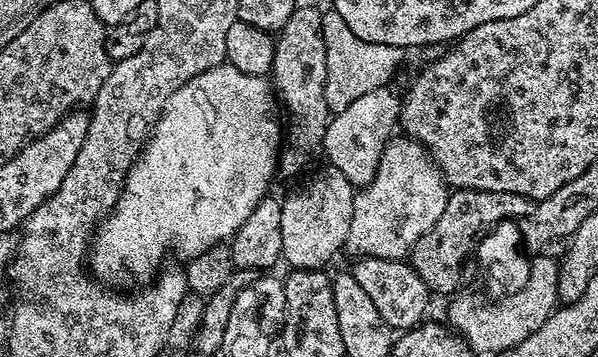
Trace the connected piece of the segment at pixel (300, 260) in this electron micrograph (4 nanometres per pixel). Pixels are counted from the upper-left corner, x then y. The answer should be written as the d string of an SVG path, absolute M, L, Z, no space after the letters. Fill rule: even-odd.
M331 165L322 167L282 200L282 258L294 270L324 268L325 263L344 248L347 233L350 232L356 190L339 169Z

